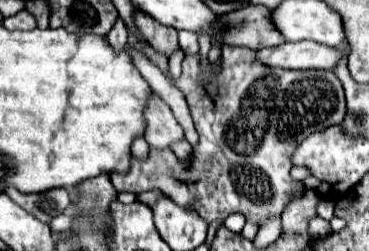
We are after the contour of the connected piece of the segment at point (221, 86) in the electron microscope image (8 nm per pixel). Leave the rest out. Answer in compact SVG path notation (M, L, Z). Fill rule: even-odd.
M221 47L221 63L219 67L211 67L211 71L203 79L201 71L201 55L187 55L183 61L183 73L175 87L183 91L189 111L199 133L199 143L193 147L187 163L179 161L173 151L165 149L149 149L147 159L131 157L131 167L127 173L111 173L111 183L117 191L131 191L135 195L151 189L159 189L167 193L177 205L191 205L207 223L225 219L229 213L241 211L247 219L263 223L271 213L281 213L285 205L291 201L291 193L301 183L293 181L289 175L291 169L291 153L309 135L311 131L321 131L331 125L339 125L345 119L347 103L343 95L341 81L331 71L287 71L287 69L265 69L253 57L253 51L245 47ZM271 75L273 87L265 85L261 79Z

